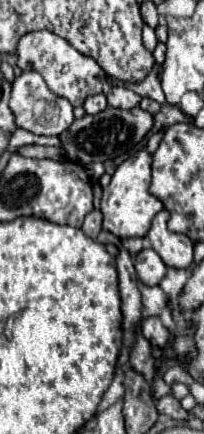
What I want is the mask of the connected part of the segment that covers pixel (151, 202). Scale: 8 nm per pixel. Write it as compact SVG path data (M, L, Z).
M143 150L133 158L125 160L113 174L107 188L103 188L101 212L103 212L103 230L111 232L117 238L143 238L147 236L151 222L157 212L163 210L163 204L149 194L151 184L151 156Z

